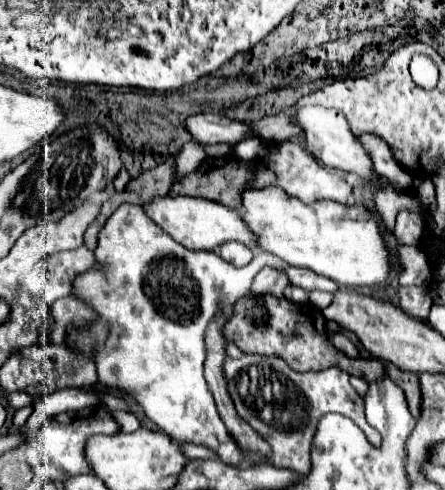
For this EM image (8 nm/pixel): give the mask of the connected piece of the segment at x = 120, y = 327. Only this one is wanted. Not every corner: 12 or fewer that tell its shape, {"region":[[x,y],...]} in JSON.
{"region":[[122,204],[72,296],[98,318],[66,342],[168,436],[258,464],[222,424],[204,334],[244,268],[180,246]]}

